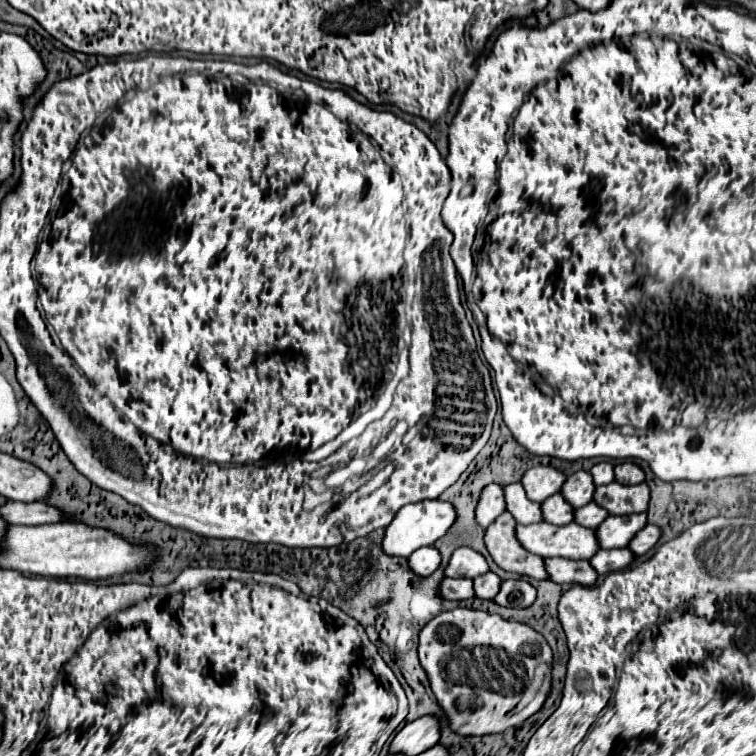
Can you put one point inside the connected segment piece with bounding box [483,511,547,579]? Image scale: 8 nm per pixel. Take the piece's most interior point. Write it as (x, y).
(500, 540)

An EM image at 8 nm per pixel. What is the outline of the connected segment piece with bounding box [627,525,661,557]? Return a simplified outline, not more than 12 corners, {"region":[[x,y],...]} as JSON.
{"region":[[645,527],[629,541],[635,557],[647,553],[657,543],[661,529]]}

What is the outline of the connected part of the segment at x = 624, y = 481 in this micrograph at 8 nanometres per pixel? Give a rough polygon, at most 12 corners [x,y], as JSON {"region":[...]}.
{"region":[[617,463],[615,481],[637,485],[645,473],[635,463]]}

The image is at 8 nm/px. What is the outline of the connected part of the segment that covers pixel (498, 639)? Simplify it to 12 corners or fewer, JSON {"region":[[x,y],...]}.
{"region":[[465,607],[417,653],[451,731],[541,709],[553,655],[529,625]]}

